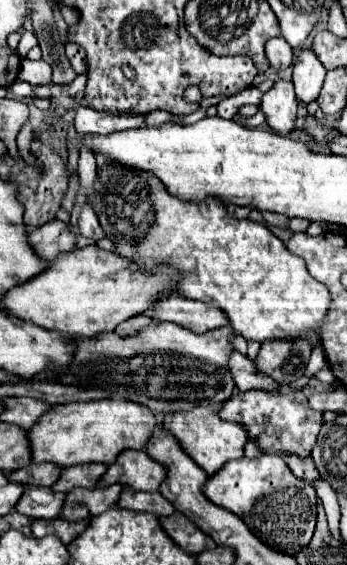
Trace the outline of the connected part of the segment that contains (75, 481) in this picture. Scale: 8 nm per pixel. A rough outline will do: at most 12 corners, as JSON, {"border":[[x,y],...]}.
{"border":[[106,464],[64,468],[54,492],[94,488]]}

